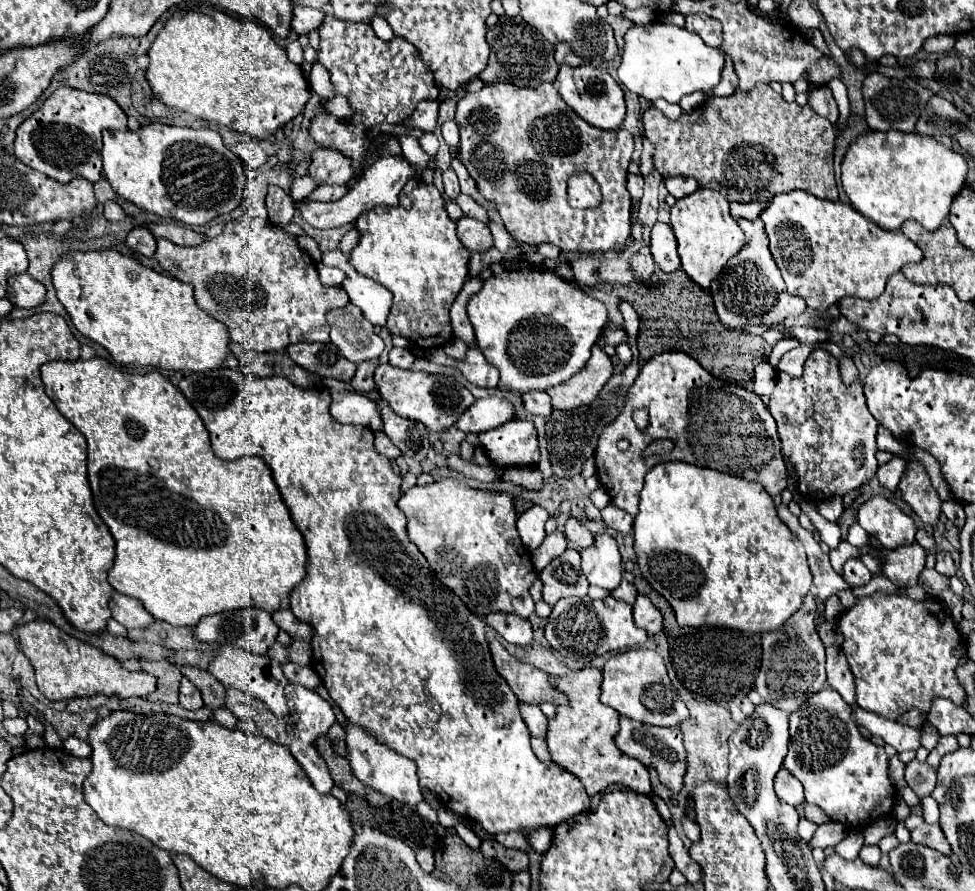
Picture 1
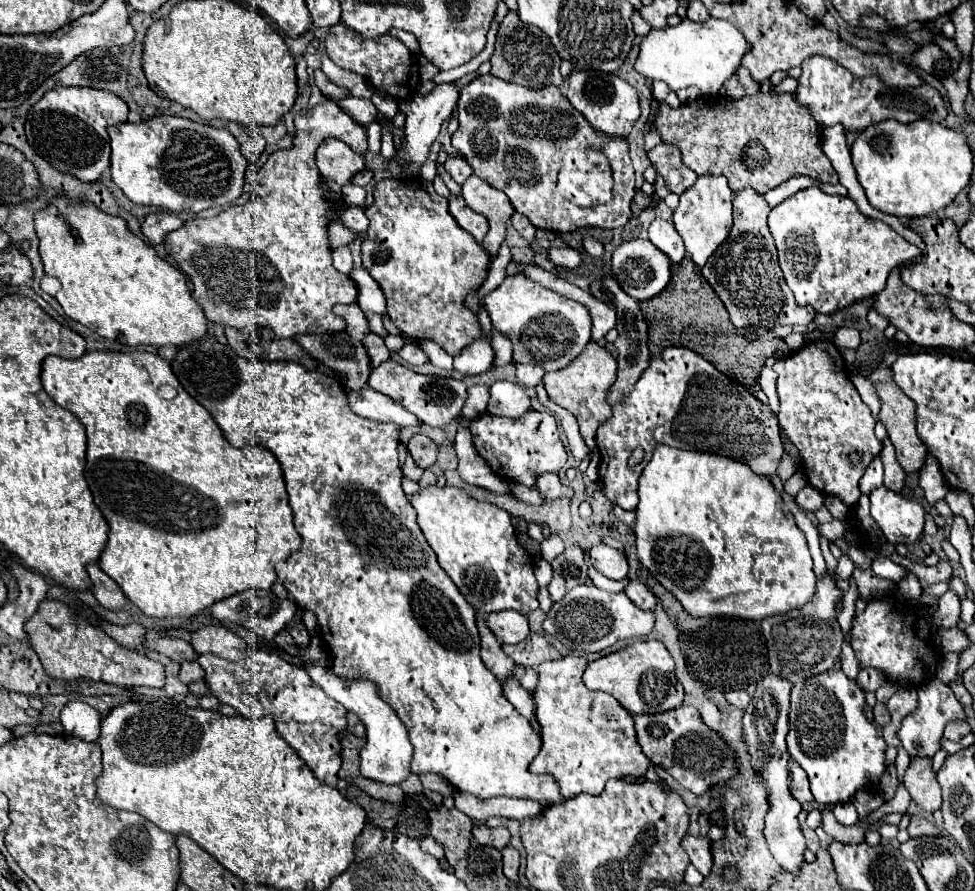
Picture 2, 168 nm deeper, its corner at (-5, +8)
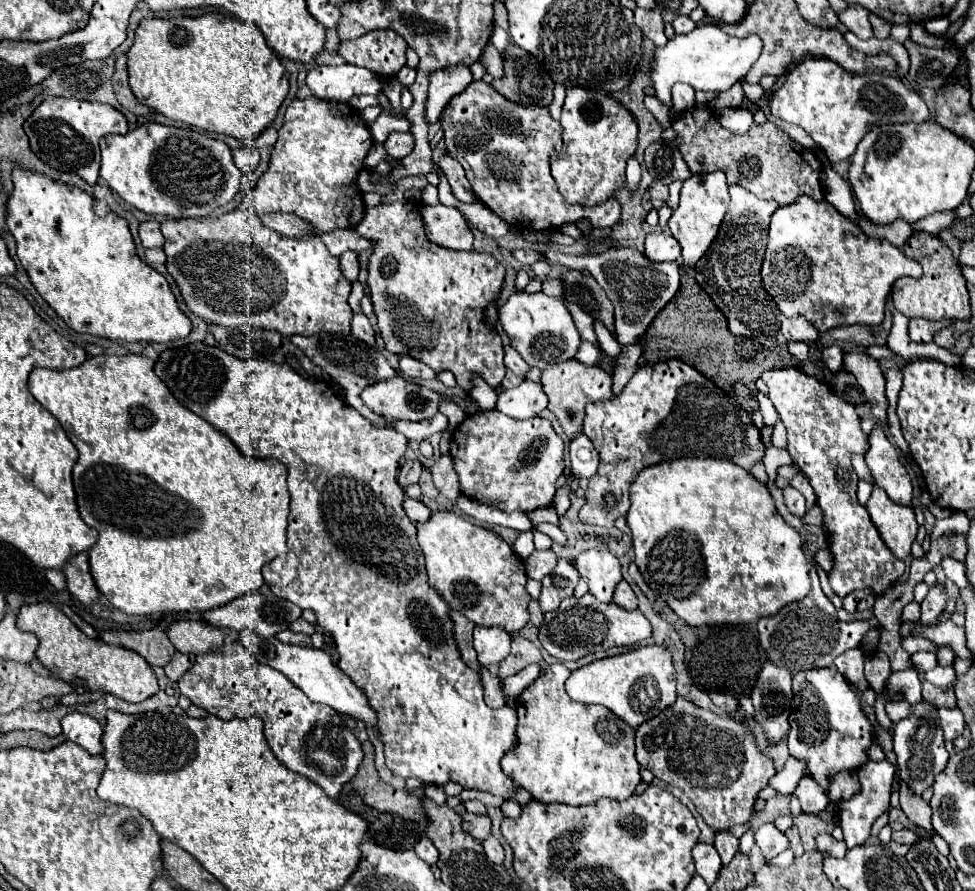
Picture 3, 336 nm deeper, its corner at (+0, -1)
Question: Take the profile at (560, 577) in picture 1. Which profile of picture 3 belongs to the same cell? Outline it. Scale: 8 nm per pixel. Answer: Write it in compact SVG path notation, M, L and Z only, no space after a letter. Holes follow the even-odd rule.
M559 558L553 572L547 574L541 582L543 582L543 590L539 596L541 610L543 612L555 610L563 598L573 596L573 590L579 582L579 572L569 564L569 560Z

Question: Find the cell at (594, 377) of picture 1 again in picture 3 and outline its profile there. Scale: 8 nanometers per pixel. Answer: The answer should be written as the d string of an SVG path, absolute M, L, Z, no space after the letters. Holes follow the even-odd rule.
M579 360L563 362L559 366L551 366L551 368L543 370L541 384L543 384L543 392L549 396L549 410L557 416L557 420L563 426L569 440L575 440L575 436L579 436L583 432L585 406L591 404L591 402L609 400L613 396L613 390L611 390L613 378L611 378L611 374L607 374L599 366L587 366Z

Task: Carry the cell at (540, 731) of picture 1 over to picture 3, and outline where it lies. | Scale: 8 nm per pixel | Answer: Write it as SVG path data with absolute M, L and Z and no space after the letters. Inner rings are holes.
M487 668L481 670L481 680L485 686L485 704L489 708L503 708L505 706L503 680L497 674L491 674Z

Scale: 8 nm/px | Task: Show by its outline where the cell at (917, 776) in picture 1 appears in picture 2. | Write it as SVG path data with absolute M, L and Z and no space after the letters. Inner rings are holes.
M920 759L912 761L904 773L904 785L912 801L920 809L928 813L934 813L940 809L942 797L940 797L940 785L932 771L932 761L920 761Z

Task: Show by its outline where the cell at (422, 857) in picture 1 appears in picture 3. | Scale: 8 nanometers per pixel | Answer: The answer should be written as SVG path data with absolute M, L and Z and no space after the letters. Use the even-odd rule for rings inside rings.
M421 838L421 842L415 846L415 852L419 854L419 858L423 858L427 864L435 866L437 860L439 860L439 854L437 854L437 848L433 846L433 842L429 838Z

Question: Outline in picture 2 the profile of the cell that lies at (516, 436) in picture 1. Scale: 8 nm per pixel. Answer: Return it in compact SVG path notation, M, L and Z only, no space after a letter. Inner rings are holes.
M528 411L518 419L482 413L470 423L470 433L478 455L490 465L496 475L508 481L536 487L536 479L540 475L556 473L566 465L566 449L560 441L556 419L550 413Z

